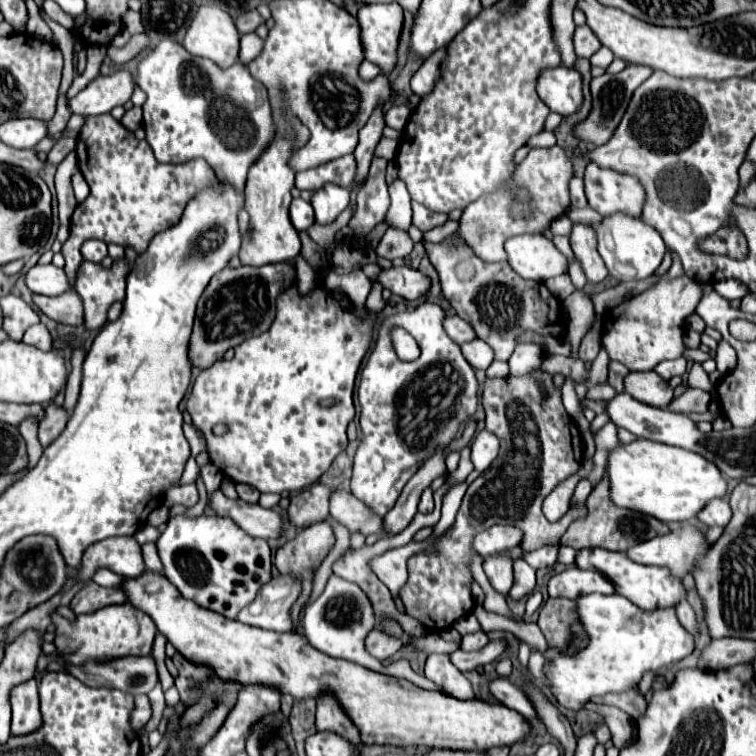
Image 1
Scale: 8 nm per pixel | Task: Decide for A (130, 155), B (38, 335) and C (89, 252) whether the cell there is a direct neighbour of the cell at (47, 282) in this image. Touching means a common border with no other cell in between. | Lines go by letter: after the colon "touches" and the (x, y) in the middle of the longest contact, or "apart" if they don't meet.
A: touches (68, 275)
B: apart
C: apart

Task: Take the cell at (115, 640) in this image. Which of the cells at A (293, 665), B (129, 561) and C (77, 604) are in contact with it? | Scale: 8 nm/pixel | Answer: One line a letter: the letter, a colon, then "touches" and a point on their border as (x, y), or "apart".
A: touches (145, 613)
B: apart
C: touches (102, 606)

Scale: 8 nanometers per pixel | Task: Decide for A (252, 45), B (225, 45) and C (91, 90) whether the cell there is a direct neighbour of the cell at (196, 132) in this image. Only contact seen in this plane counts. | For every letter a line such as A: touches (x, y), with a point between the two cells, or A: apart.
A: touches (242, 62)
B: touches (207, 58)
C: touches (133, 79)

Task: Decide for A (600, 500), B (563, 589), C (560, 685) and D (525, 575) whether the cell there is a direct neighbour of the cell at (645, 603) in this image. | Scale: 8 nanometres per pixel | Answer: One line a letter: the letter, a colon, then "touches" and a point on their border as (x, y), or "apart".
A: touches (602, 548)
B: touches (600, 572)
C: touches (639, 606)
D: apart

